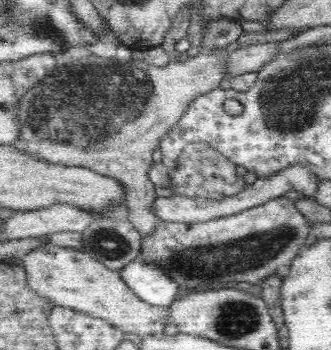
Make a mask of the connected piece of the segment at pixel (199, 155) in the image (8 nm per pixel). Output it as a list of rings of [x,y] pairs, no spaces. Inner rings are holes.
[[[201,141],[188,144],[176,162],[176,168],[170,168],[168,172],[171,184],[166,188],[173,190],[172,196],[182,195],[222,200],[225,196],[238,194],[248,188],[244,185],[244,171],[241,171],[232,161],[225,159],[216,149]]]

